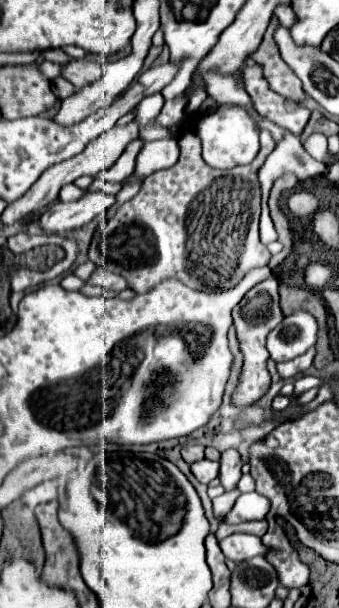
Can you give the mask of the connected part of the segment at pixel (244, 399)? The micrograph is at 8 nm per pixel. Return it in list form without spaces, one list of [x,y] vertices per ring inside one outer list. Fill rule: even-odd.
[[[272,273],[268,279],[264,279],[258,285],[254,285],[242,297],[242,301],[232,309],[232,317],[234,317],[234,325],[236,325],[240,349],[244,353],[242,381],[240,381],[240,385],[238,385],[236,393],[234,393],[234,405],[237,407],[253,404],[270,387],[271,375],[268,373],[268,369],[266,369],[266,361],[270,357],[268,351],[266,351],[266,337],[284,319],[282,309],[280,309],[280,293],[278,293],[278,287],[280,287],[280,279],[278,279],[276,273]]]

